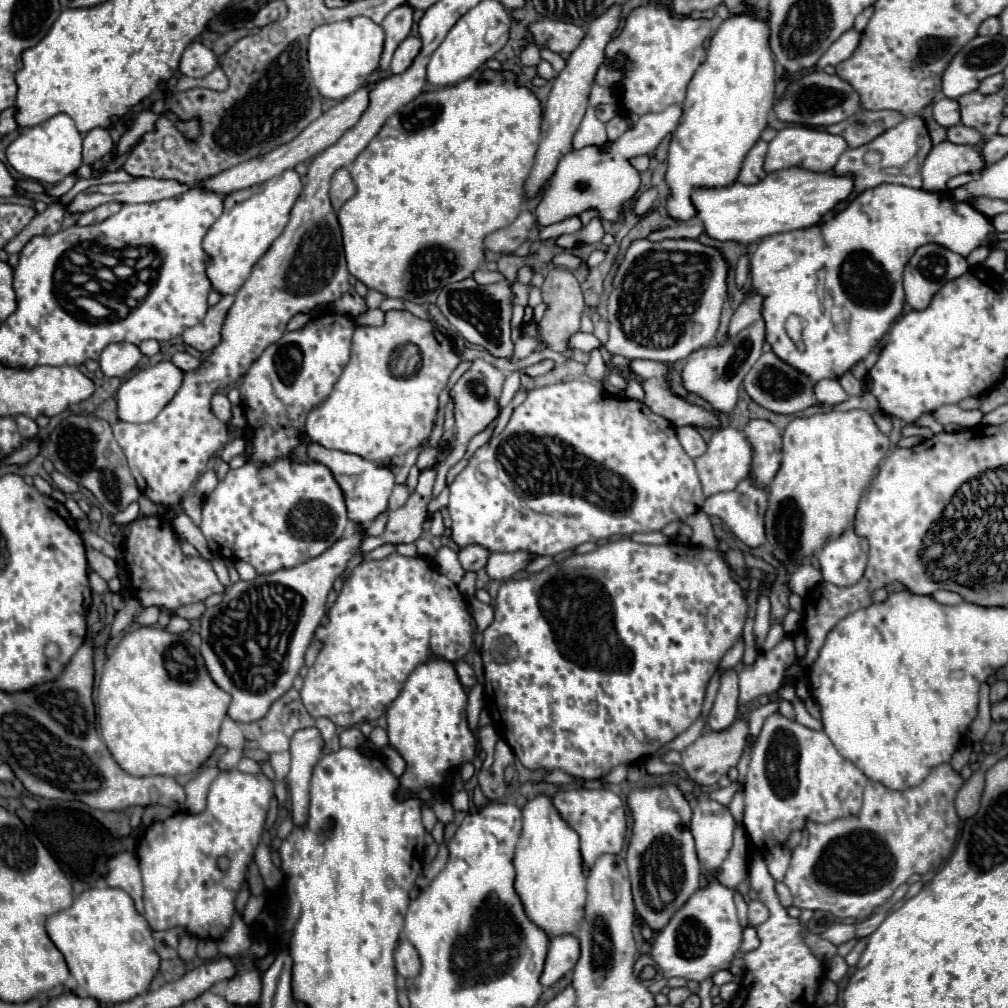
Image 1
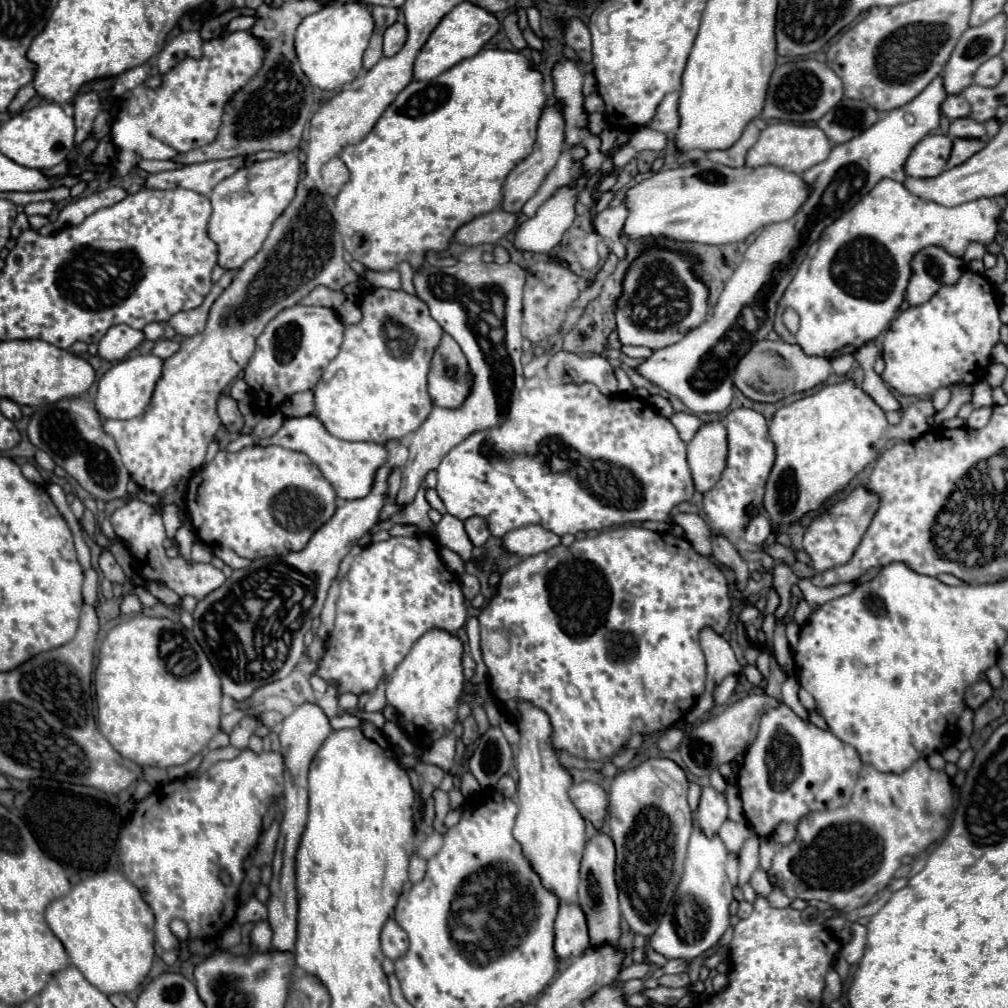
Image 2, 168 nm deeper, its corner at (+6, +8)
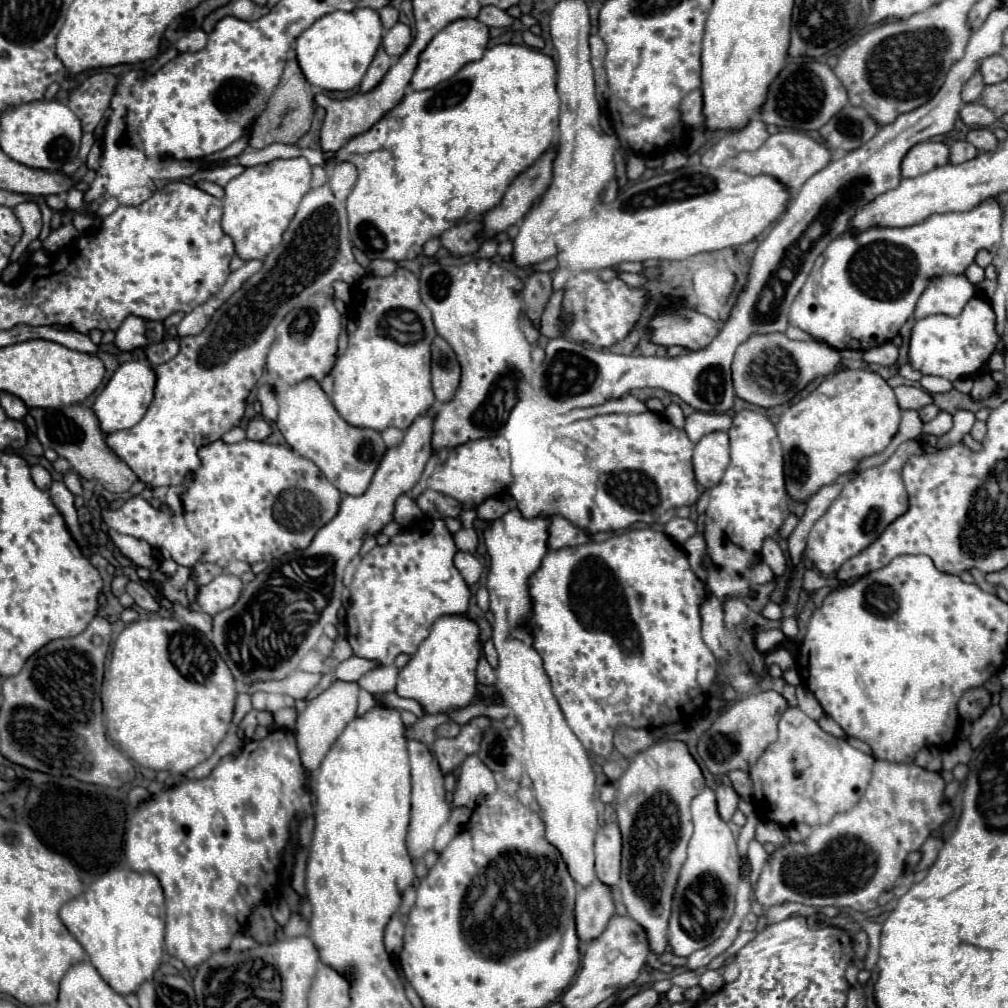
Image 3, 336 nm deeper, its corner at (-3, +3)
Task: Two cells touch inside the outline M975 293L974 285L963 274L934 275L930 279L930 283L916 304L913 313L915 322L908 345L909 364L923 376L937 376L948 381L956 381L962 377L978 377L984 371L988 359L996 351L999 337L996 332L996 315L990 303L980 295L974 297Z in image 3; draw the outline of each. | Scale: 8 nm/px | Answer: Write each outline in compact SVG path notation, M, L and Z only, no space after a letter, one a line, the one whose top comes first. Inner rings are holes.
M963 274L934 275L918 299L913 318L934 314L958 316L975 293L974 285Z
M980 295L972 296L958 316L934 314L915 320L908 345L909 364L923 376L943 377L948 381L978 377L995 353L998 339L996 315L990 303Z

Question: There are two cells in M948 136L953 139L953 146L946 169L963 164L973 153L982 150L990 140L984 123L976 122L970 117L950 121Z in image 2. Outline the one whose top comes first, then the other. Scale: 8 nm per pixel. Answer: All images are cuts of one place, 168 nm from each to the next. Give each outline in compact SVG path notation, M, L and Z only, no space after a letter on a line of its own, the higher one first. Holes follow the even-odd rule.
M970 117L950 121L948 136L952 139L977 139L984 143L990 140L984 123L976 122Z
M953 139L952 150L947 159L946 169L963 164L973 153L979 152L985 147L985 143L977 139Z

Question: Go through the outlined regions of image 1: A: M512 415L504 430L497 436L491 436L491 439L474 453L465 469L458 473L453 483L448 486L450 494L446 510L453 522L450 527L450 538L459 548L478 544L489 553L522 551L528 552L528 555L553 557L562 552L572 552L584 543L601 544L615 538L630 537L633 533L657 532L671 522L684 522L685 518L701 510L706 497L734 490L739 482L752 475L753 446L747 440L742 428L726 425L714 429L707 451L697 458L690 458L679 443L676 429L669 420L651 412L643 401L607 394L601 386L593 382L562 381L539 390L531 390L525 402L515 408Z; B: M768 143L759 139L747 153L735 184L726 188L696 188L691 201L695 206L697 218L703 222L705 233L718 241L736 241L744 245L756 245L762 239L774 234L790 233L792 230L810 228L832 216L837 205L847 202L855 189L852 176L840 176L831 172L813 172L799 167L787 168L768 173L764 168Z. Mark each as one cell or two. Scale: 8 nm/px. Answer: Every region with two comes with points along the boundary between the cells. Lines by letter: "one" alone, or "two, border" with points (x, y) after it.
A: two, border (694, 458), (693, 465), (702, 492), (706, 496)
B: two, border (768, 173), (756, 183), (746, 184), (737, 181)

